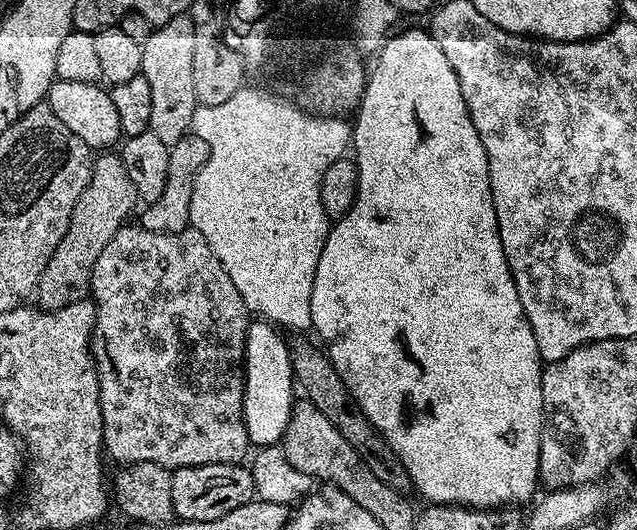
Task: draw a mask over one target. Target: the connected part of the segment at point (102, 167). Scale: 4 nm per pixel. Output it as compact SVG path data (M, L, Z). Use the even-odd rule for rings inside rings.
M98 153L93 159L91 180L87 188L83 188L83 196L79 196L71 212L67 232L63 240L59 240L59 248L55 248L51 260L47 260L47 268L43 268L43 276L37 285L35 298L38 298L36 301L44 309L58 310L78 301L84 295L81 294L84 290L86 293L93 276L95 260L99 260L103 248L111 244L115 232L119 232L130 221L129 213L138 202L137 189L135 184L131 184L131 176L127 176L127 168L123 168L120 153Z

